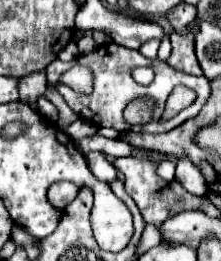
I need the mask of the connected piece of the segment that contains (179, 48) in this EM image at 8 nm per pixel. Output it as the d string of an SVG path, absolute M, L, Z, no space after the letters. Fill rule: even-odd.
M195 27L195 31L187 33L187 35L179 35L179 33L171 33L171 45L173 45L173 53L167 59L169 65L173 65L175 69L181 69L189 75L201 75L201 67L199 61L195 57L195 49L193 49L193 41L195 41L195 33L199 27Z

